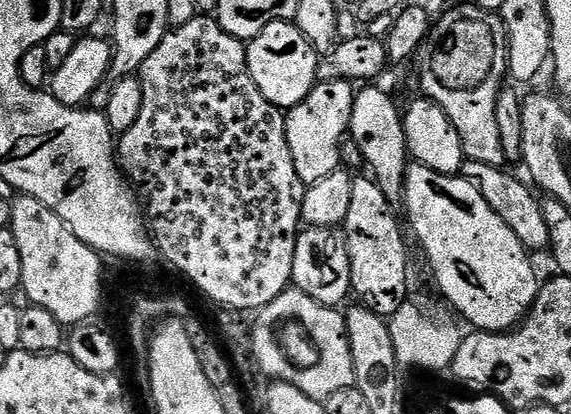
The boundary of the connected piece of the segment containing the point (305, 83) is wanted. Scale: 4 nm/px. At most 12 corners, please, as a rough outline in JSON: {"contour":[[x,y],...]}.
{"contour":[[298,24],[247,45],[253,83],[279,109],[317,84],[321,57]]}

